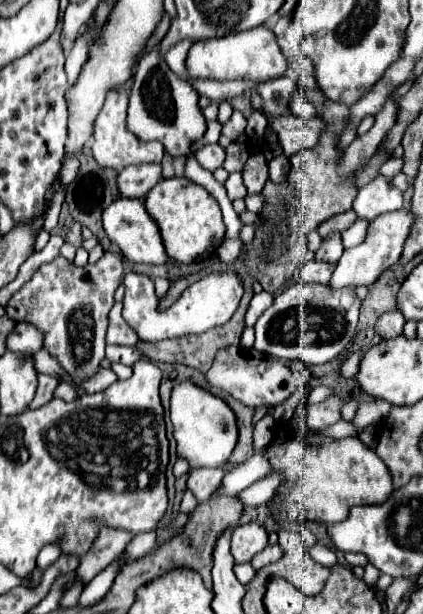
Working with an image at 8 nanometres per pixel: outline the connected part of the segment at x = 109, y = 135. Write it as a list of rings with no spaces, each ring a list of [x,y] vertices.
[[[115,90],[109,92],[97,120],[95,120],[95,132],[93,132],[93,156],[95,160],[105,166],[105,168],[125,168],[131,164],[147,164],[147,162],[161,162],[163,158],[163,146],[159,142],[141,142],[135,138],[127,128],[125,128],[125,118],[127,118],[127,92],[125,90]]]

